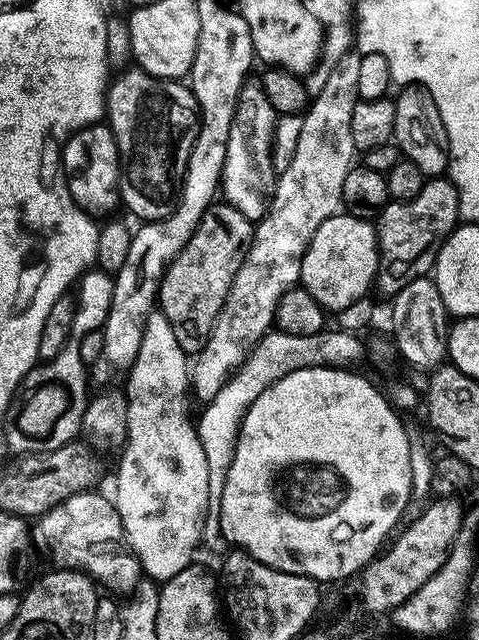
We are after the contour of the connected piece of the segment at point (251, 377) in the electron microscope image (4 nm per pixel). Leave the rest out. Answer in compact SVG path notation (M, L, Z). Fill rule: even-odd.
M341 327L322 331L315 335L287 335L280 331L270 331L261 338L257 348L250 353L248 360L215 395L213 401L204 406L201 421L196 422L197 437L203 443L203 455L207 455L209 468L209 510L205 512L204 540L222 540L221 535L221 492L227 479L227 471L231 467L231 459L235 455L235 443L241 430L241 420L245 412L279 379L291 375L291 371L314 369L320 365L326 367L349 367L352 361L363 357L363 341L356 337L356 332L346 331Z

